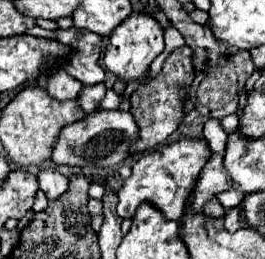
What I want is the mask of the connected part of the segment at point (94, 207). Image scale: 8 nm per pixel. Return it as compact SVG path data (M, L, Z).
M90 199L88 201L88 211L90 211L90 217L92 217L92 229L100 231L100 225L102 225L102 201L100 199Z

